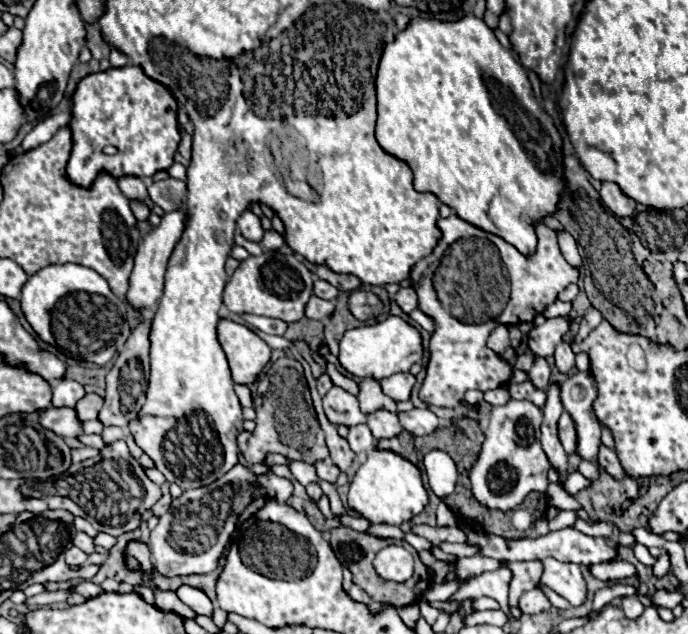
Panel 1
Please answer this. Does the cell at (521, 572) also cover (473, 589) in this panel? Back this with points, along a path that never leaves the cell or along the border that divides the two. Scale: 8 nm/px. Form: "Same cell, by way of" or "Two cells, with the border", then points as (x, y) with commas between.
Two cells, with the border (503, 567), (509, 568), (509, 570), (512, 571), (512, 579), (510, 580), (509, 585), (508, 600), (508, 604), (510, 604), (511, 609)

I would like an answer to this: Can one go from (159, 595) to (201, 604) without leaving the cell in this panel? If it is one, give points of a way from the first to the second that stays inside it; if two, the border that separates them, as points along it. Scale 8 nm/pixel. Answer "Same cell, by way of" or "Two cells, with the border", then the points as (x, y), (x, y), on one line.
Two cells, with the border (175, 591), (176, 596), (178, 596), (178, 598), (184, 604), (187, 604), (192, 610), (194, 610), (194, 612), (196, 612), (197, 615)

